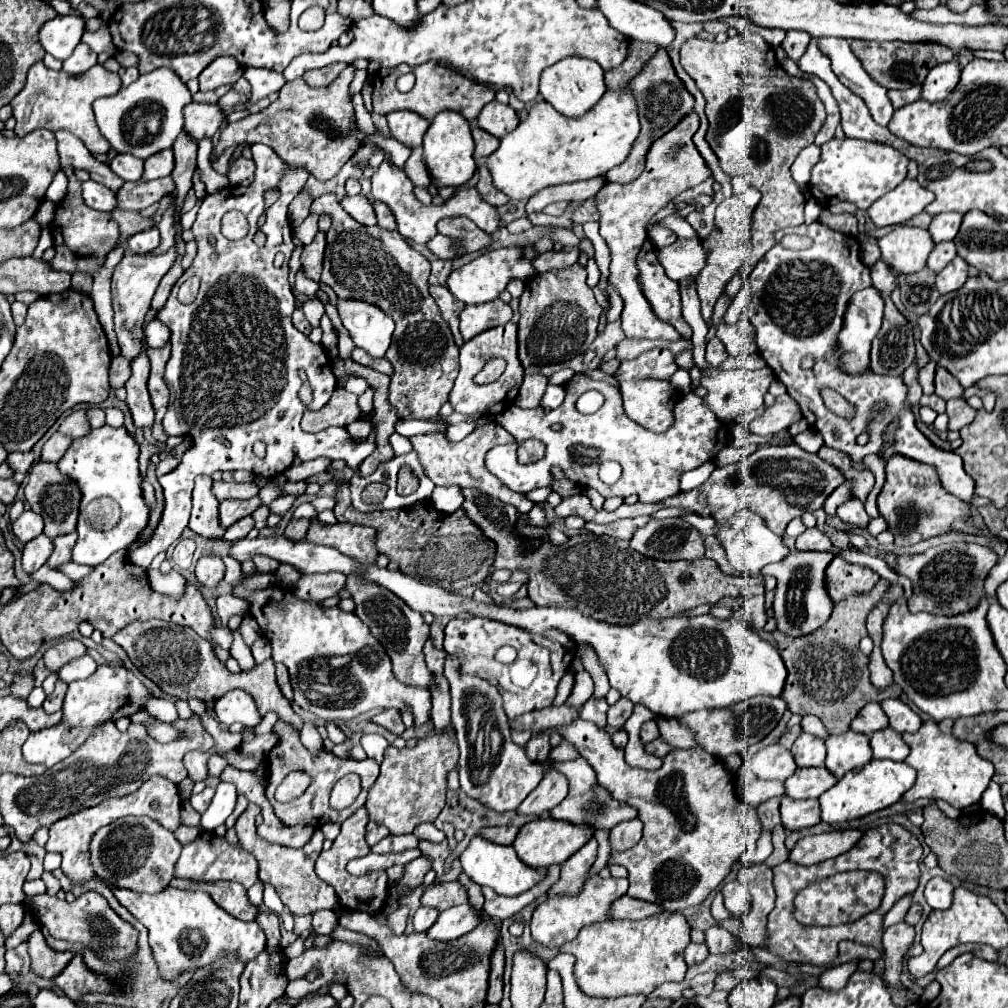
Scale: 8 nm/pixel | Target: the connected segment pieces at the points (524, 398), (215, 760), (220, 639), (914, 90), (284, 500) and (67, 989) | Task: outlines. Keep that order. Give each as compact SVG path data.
M525 374L515 404L521 408L537 408L545 388L547 388L547 378L543 374Z
M213 754L211 760L209 760L209 774L211 774L211 776L219 776L227 764L229 764L229 762L225 762L223 756Z
M215 626L215 628L211 630L211 636L213 636L213 640L215 640L217 644L221 644L225 650L231 648L231 642L233 642L233 634L231 634L231 632L225 632L223 628Z
M911 86L907 90L887 90L887 96L889 96L893 108L901 108L909 102L915 102L919 98L919 94L921 94L919 86Z
M281 496L281 498L277 498L277 500L271 502L269 510L271 510L271 514L283 516L293 506L293 502L295 502L295 496Z
M79 954L65 966L65 970L61 970L53 978L53 984L59 990L63 990L71 1000L79 1000L81 994L87 992L87 990L91 990L91 992L109 992L111 988L115 988L113 980L89 972Z

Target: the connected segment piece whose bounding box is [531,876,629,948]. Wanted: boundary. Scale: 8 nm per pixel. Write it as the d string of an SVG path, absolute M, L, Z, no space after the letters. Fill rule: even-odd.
M593 876L583 884L581 892L575 896L559 894L559 896L547 898L543 904L539 904L535 908L533 918L531 918L533 940L539 942L541 946L547 946L547 948L555 948L555 946L561 946L561 944L573 940L583 926L609 918L607 910L609 910L611 902L617 900L619 896L623 896L627 892L627 886L629 886L627 878L605 878L603 880L599 876Z

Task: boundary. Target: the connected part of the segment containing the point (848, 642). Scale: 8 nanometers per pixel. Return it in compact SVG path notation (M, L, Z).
M881 578L869 594L851 596L835 604L831 618L809 636L791 640L779 630L773 632L779 654L789 672L781 698L787 702L787 708L793 714L815 714L823 720L831 734L843 734L849 730L851 720L865 704L881 702L885 698L897 698L901 694L899 686L891 686L889 690L877 690L871 686L867 670L869 656L859 650L859 640L867 636L865 620L873 610L875 602L879 602L887 590L889 582Z

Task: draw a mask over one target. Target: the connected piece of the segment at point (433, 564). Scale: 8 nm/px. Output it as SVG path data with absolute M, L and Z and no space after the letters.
M339 482L335 494L335 516L339 522L375 526L379 530L377 550L385 554L391 562L399 564L399 570L407 576L419 578L421 582L445 588L445 590L461 590L465 586L483 584L489 580L493 572L495 560L495 542L487 540L483 530L467 520L463 510L453 514L443 514L435 510L435 506L427 502L415 502L409 508L401 510L385 510L385 512L359 512L351 506L351 498L347 494L347 482Z

